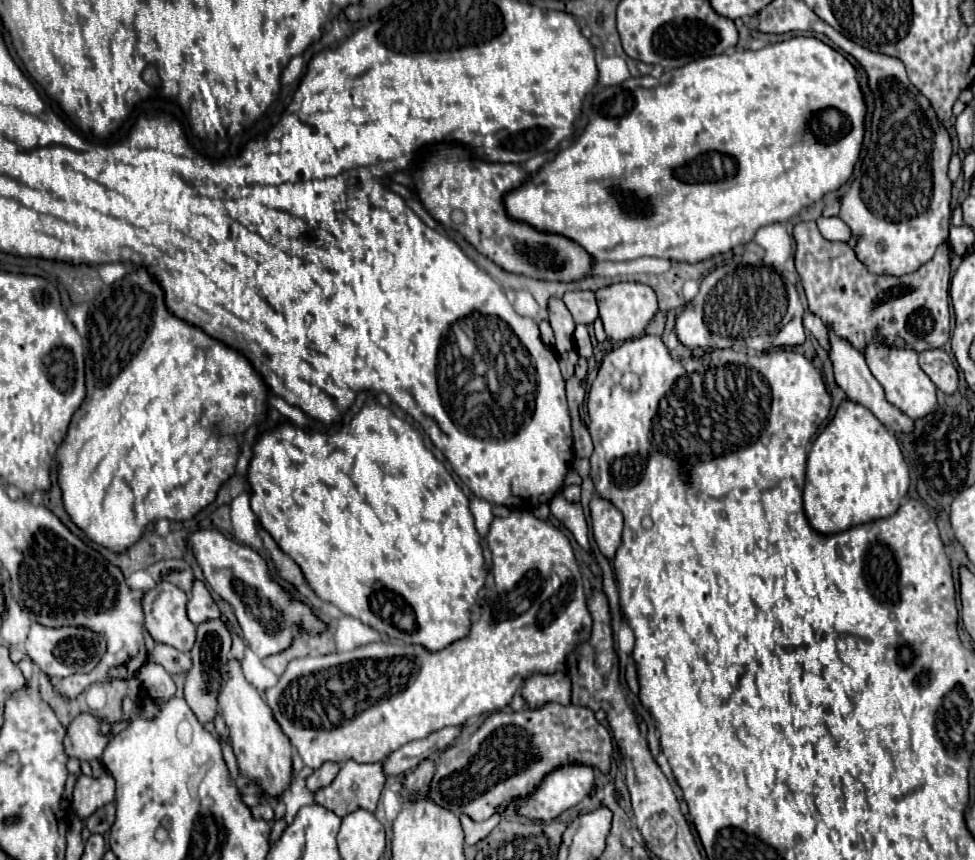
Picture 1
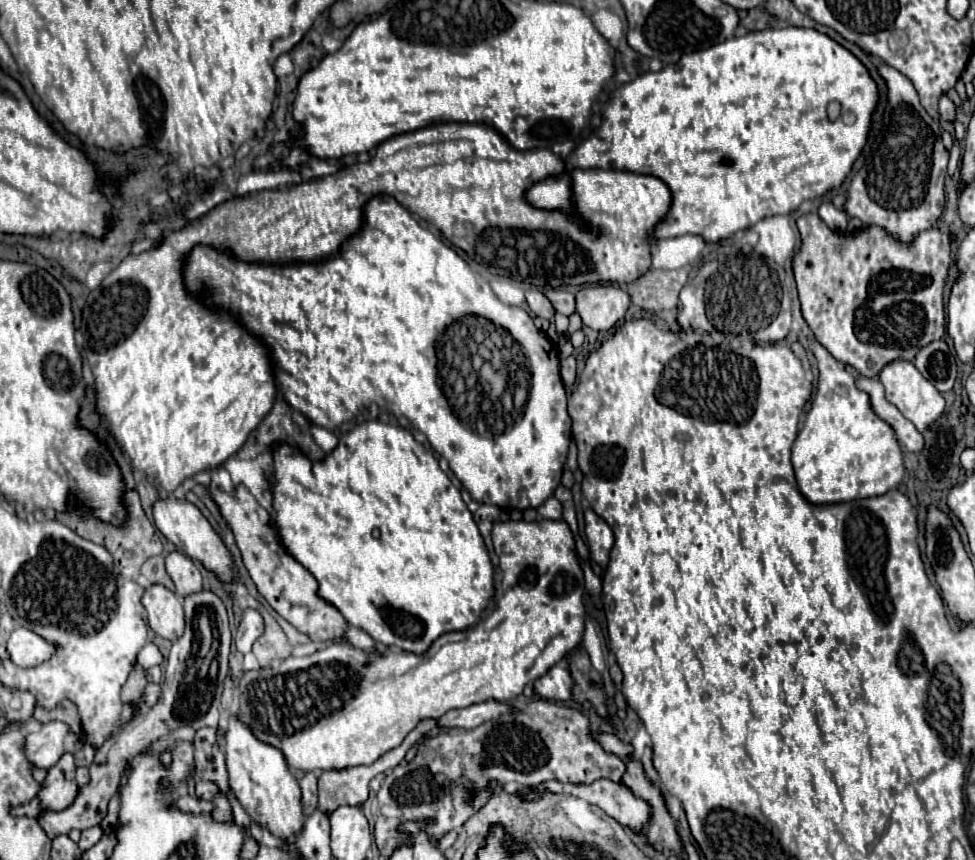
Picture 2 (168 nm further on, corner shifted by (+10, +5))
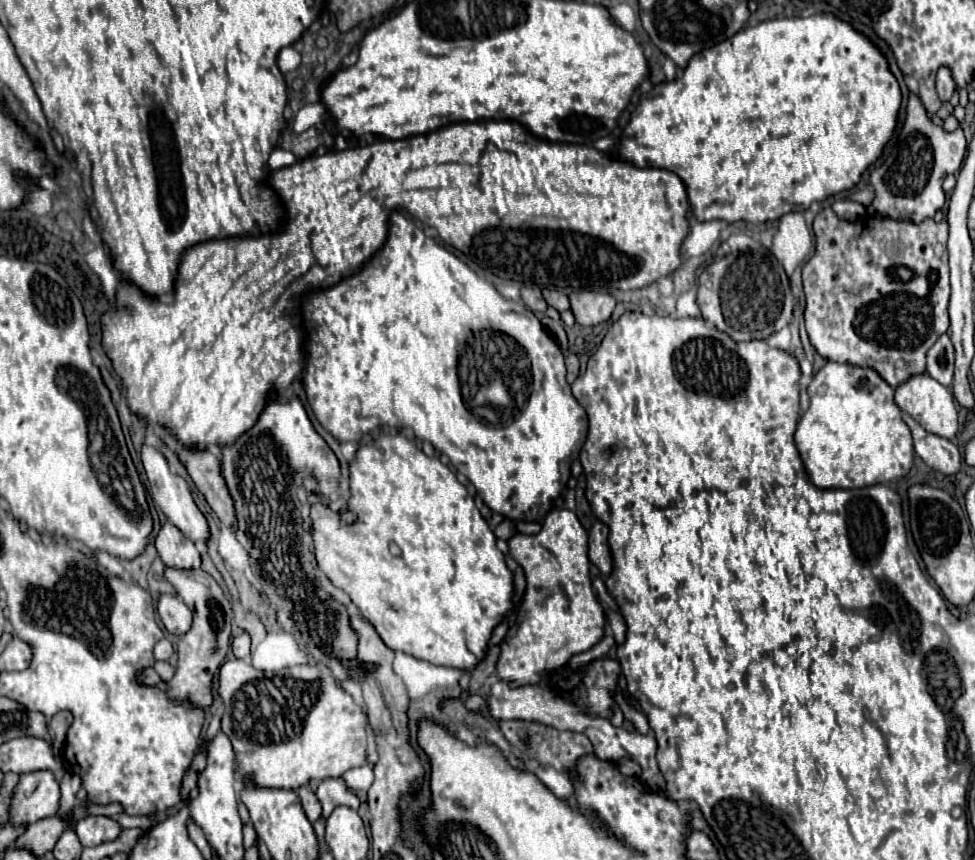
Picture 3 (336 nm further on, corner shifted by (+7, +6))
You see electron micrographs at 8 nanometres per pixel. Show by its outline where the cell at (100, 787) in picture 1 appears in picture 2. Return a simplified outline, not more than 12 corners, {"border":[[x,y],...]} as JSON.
{"border":[[66,752],[46,774],[42,812],[74,802],[74,756]]}

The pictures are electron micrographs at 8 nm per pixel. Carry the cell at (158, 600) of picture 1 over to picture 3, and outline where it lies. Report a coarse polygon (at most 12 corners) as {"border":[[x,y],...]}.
{"border":[[161,595],[157,613],[165,629],[183,635],[191,611],[175,595]]}

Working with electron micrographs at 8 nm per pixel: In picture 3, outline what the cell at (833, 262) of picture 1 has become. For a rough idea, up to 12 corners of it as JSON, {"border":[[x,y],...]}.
{"border":[[825,207],[805,329],[891,387],[949,329],[947,225]]}

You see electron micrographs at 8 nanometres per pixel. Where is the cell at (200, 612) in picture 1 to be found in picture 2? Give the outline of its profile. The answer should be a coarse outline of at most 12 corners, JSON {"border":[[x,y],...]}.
{"border":[[182,552],[166,554],[178,596],[202,590],[202,574]]}

